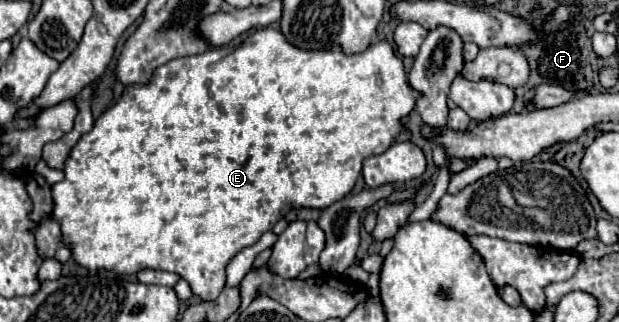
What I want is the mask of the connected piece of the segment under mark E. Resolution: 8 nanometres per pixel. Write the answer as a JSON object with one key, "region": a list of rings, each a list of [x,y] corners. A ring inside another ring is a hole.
{"region":[[[265,27],[257,29],[249,35],[239,47],[227,49],[211,49],[193,57],[173,59],[161,65],[149,83],[145,85],[129,85],[125,87],[121,99],[105,111],[93,125],[93,129],[83,135],[83,139],[73,147],[71,157],[65,165],[65,179],[53,185],[53,217],[61,223],[63,241],[71,245],[73,259],[87,267],[87,269],[109,269],[119,275],[139,273],[141,269],[161,269],[173,271],[181,275],[193,289],[197,297],[203,301],[213,301],[219,297],[221,289],[225,287],[225,267],[227,263],[245,247],[259,241],[259,237],[273,229],[273,225],[283,219],[291,209],[309,207],[309,209],[325,209],[333,201],[343,199],[357,183],[361,175],[363,159],[371,155],[381,155],[389,149],[395,139],[405,131],[403,119],[415,109],[417,93],[409,89],[405,67],[401,57],[395,53],[389,41],[377,41],[369,45],[363,53],[345,55],[339,45],[333,49],[309,51],[297,49],[285,41],[285,35],[279,29]],[[175,71],[177,77],[169,79],[167,75]]]}

